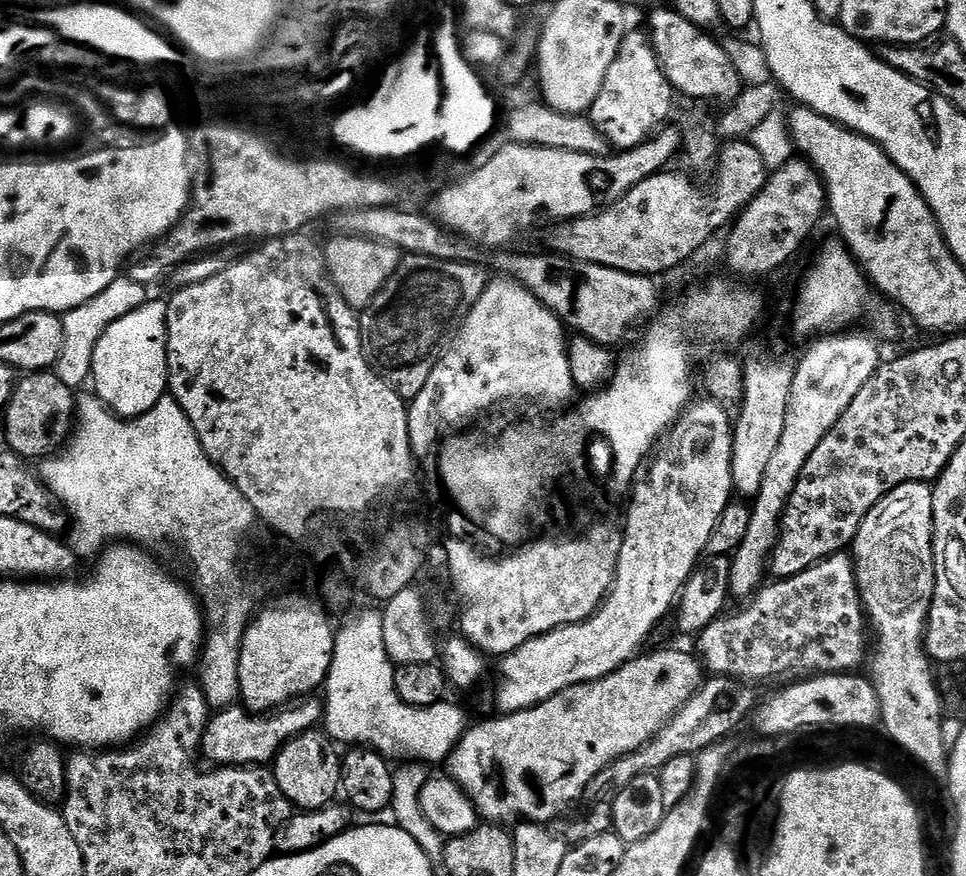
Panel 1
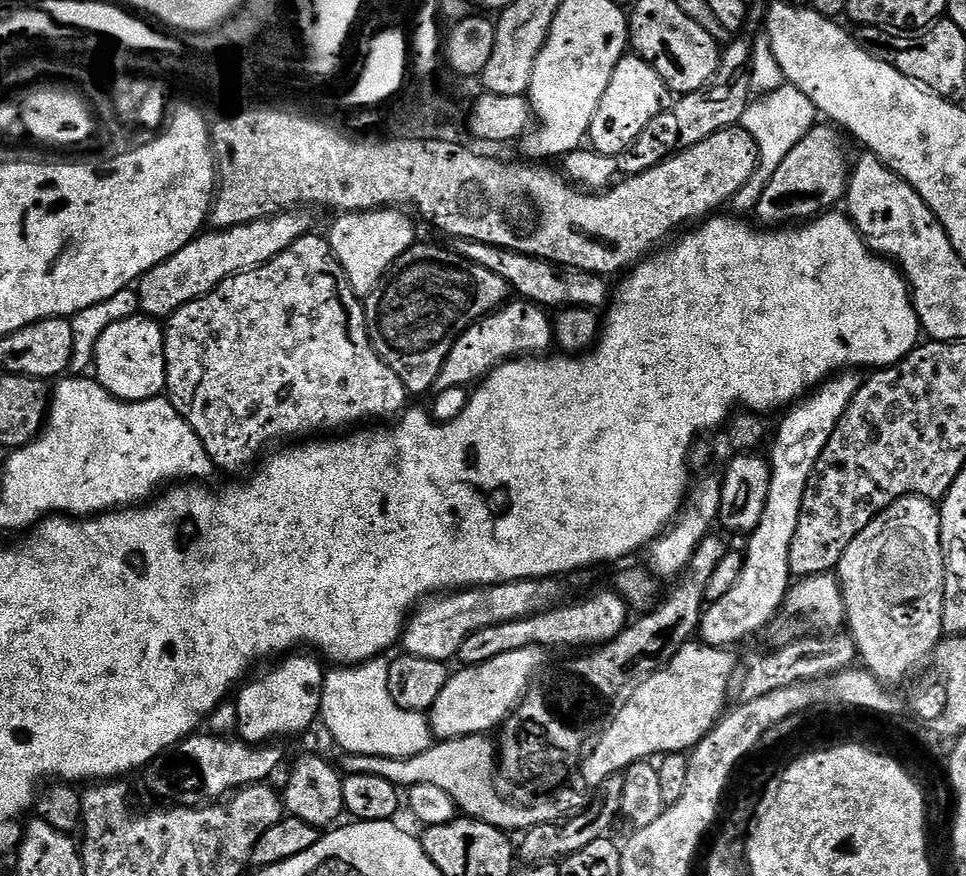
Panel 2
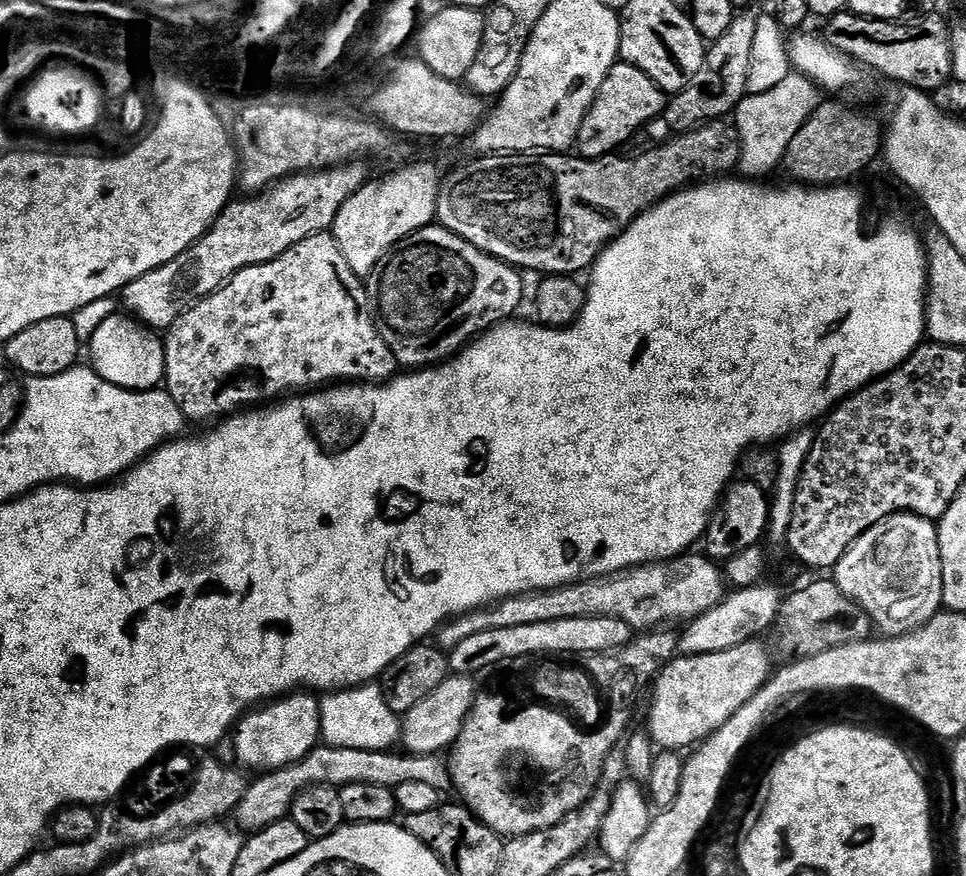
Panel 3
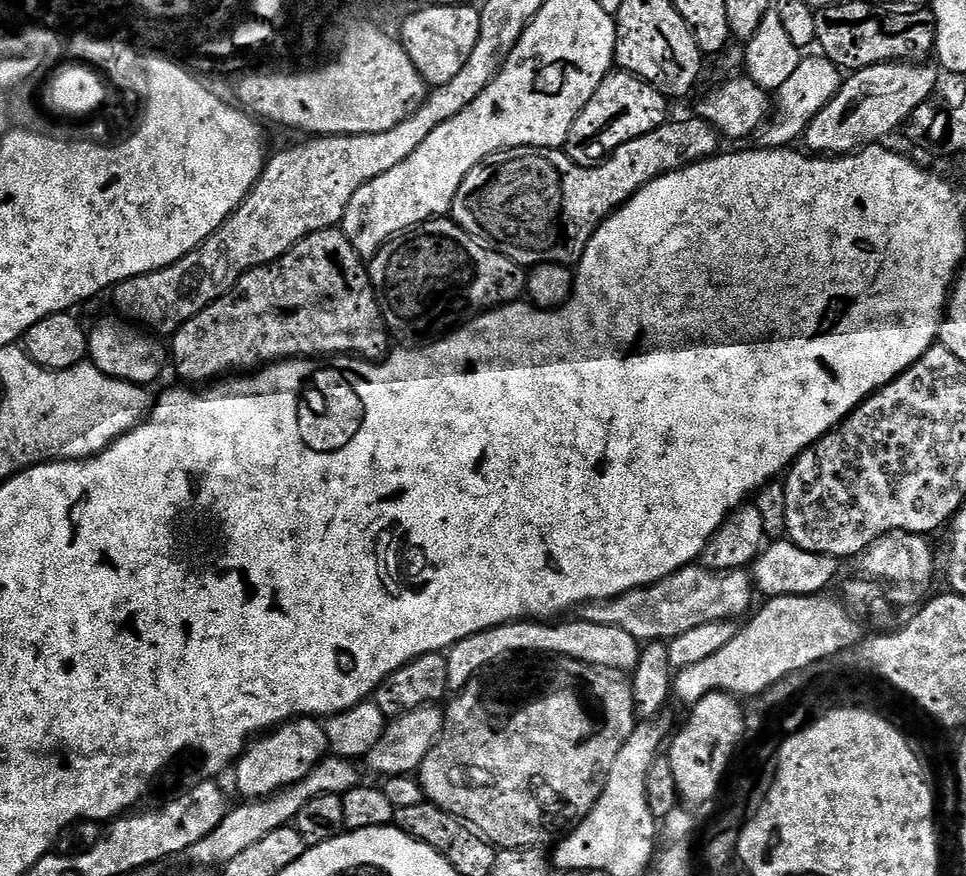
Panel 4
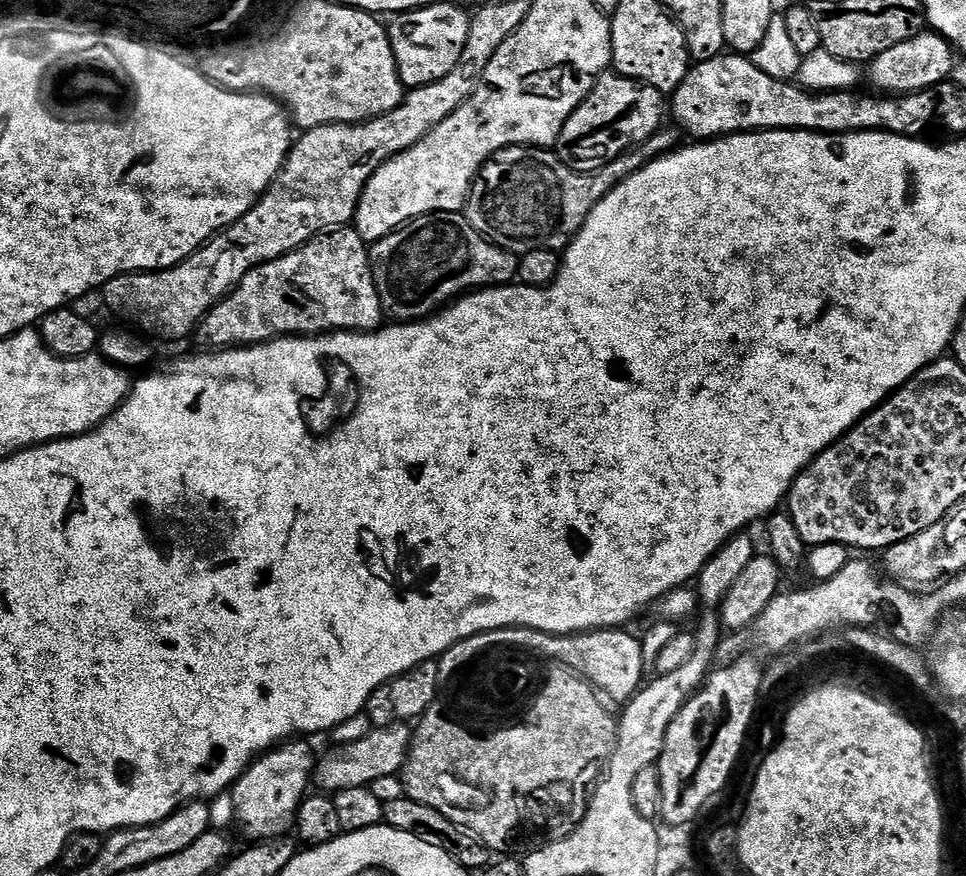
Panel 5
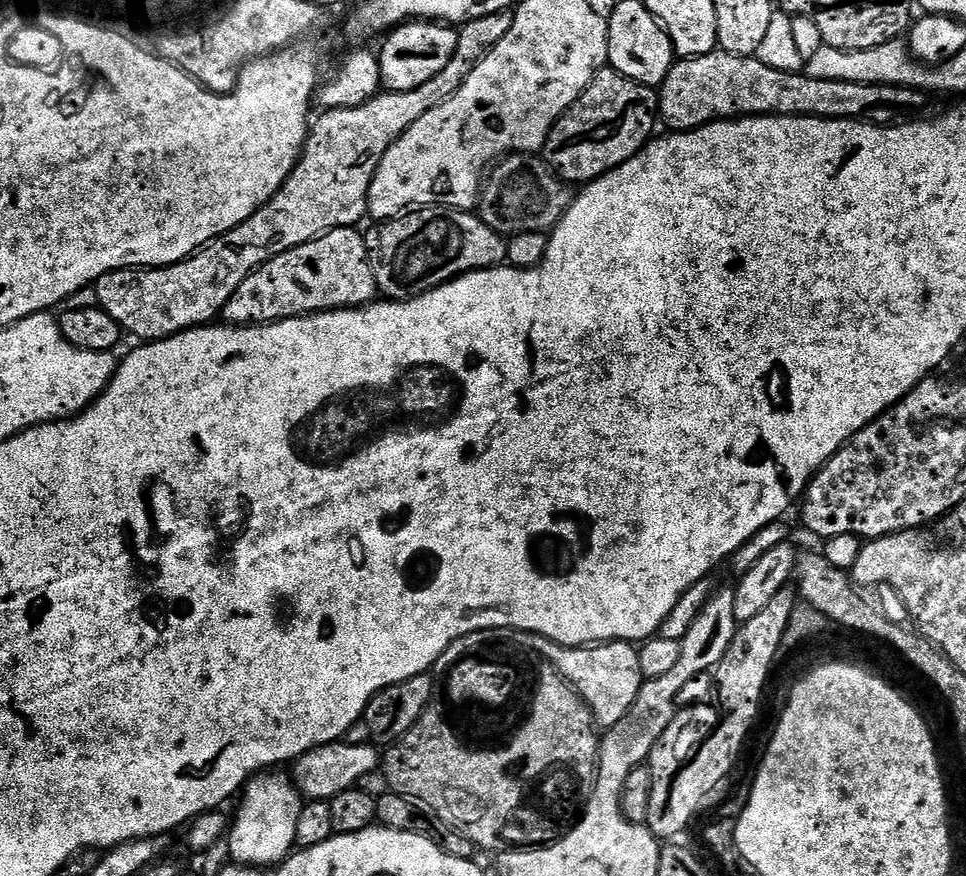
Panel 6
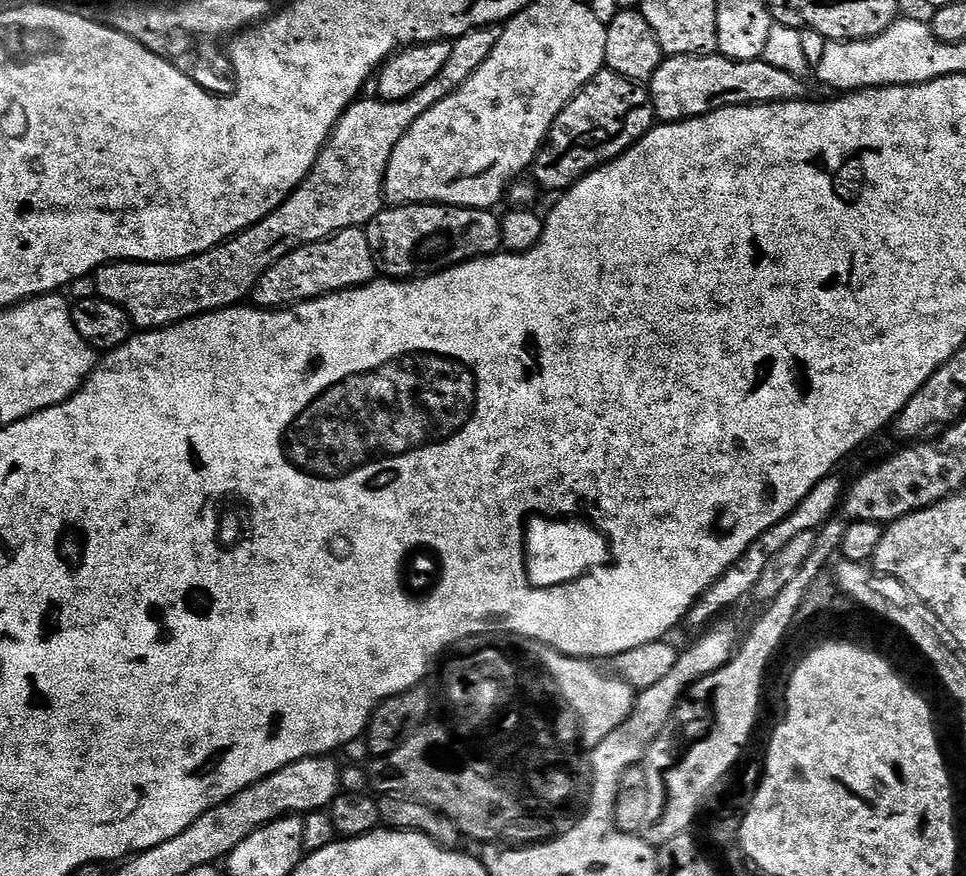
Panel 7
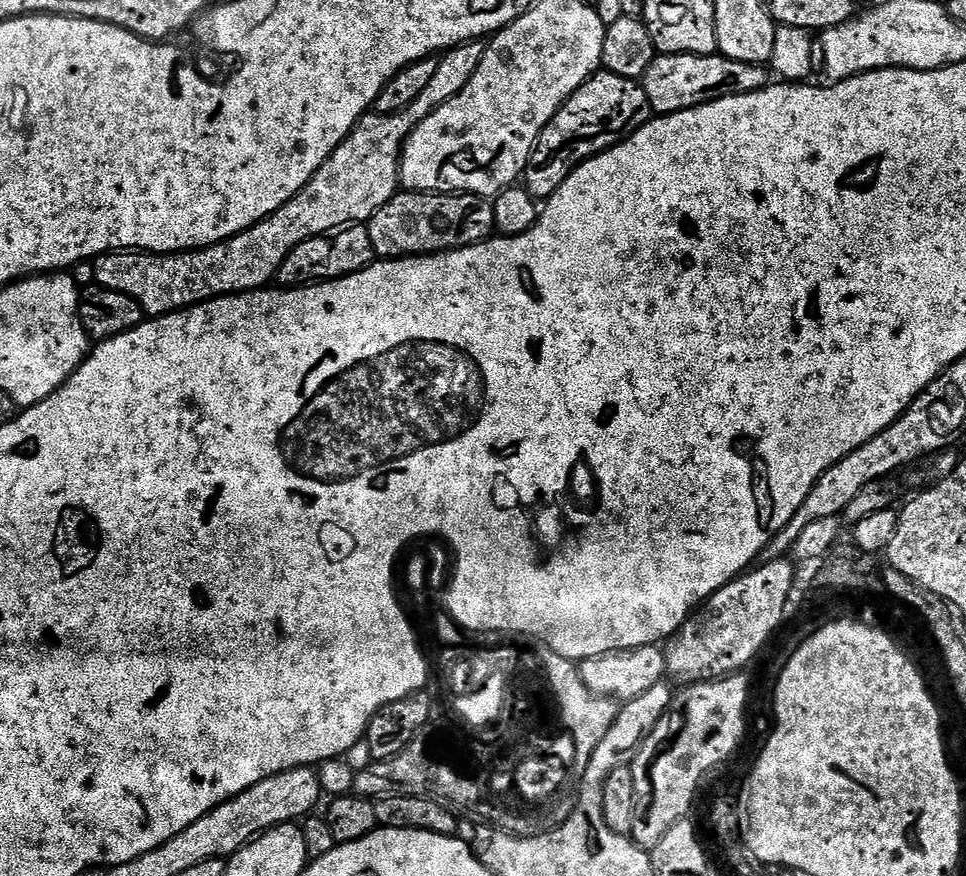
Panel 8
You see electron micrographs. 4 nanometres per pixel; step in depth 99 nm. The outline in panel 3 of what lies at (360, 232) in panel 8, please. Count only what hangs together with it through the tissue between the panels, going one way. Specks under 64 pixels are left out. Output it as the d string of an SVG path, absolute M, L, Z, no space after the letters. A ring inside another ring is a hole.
M319 232L286 250L278 258L274 258L265 264L250 266L238 270L238 274L223 284L216 292L211 292L206 299L197 302L193 308L188 308L166 330L164 341L164 379L166 390L172 396L172 401L178 406L178 410L184 415L185 421L212 420L219 421L229 414L239 413L241 410L251 409L253 406L264 406L277 398L283 397L287 388L292 390L316 390L321 386L331 385L333 382L367 382L375 386L385 383L397 375L398 365L392 348L376 329L374 308L370 303L370 292L364 289L365 281L354 270L350 270L350 262L338 250L338 242L328 232Z

